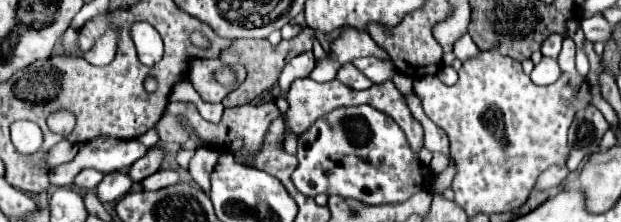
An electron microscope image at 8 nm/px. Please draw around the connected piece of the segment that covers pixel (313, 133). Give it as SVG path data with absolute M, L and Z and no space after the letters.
M354 105L354 107L338 107L304 131L298 137L298 167L292 173L292 183L296 189L308 197L316 197L318 193L324 195L340 195L348 199L362 201L366 205L382 205L382 203L400 203L408 199L416 191L430 191L432 189L432 175L414 159L404 131L382 111L370 105Z

